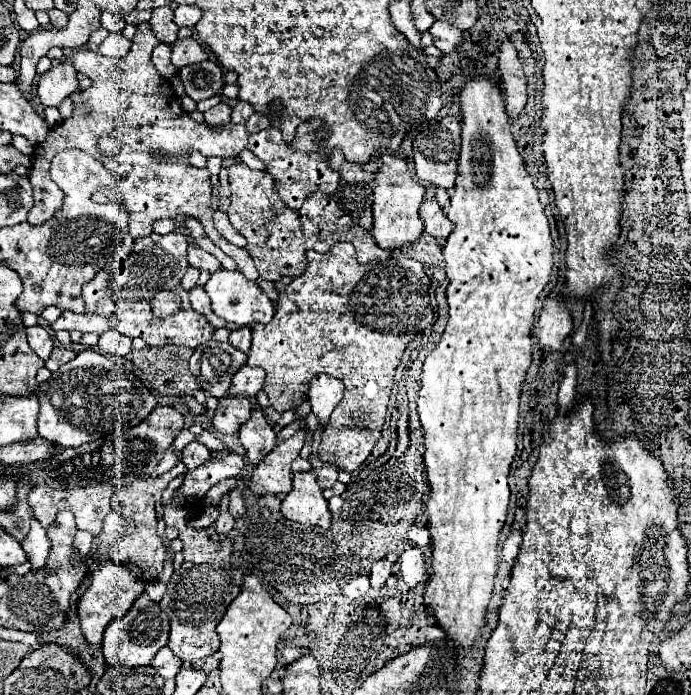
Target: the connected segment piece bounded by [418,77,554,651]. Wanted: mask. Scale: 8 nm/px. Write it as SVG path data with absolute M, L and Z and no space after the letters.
M472 77L462 93L460 93L460 105L462 105L462 151L458 159L458 177L456 177L456 187L452 195L452 205L448 211L448 219L454 223L454 231L446 239L444 245L444 263L446 263L446 275L448 275L448 289L446 289L446 301L448 301L448 323L444 327L444 333L434 347L434 351L426 357L424 367L422 367L422 381L420 381L420 395L418 395L418 415L420 423L424 427L424 465L426 465L426 475L428 475L428 485L430 485L430 499L428 499L428 529L432 537L432 575L430 581L426 583L426 593L424 593L424 603L432 607L434 617L438 625L446 631L446 637L454 641L454 647L462 647L464 651L472 649L472 643L476 641L480 627L484 625L484 613L492 595L492 583L496 575L496 543L500 529L506 521L508 513L508 471L512 465L512 459L516 455L516 431L518 431L518 415L520 415L520 385L526 377L526 371L532 361L532 323L534 323L534 311L536 311L536 301L542 289L548 285L550 271L554 265L554 241L550 237L550 227L548 219L544 215L544 209L538 201L538 189L532 183L532 177L528 175L524 161L516 149L516 143L510 133L508 125L508 115L504 109L504 97L498 89L496 83L492 83L488 77Z

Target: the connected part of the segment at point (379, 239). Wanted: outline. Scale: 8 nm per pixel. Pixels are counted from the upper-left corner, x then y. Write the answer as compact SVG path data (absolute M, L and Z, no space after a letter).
M390 153L382 155L382 167L376 175L376 183L378 185L374 189L374 205L372 205L372 215L374 215L372 237L382 249L400 249L406 243L414 243L424 231L424 225L418 217L418 209L426 189L422 187L422 183L412 179L406 161Z

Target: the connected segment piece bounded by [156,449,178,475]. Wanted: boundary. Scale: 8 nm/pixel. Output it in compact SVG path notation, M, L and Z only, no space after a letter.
M168 449L166 451L166 455L162 457L162 461L156 465L156 475L162 475L162 473L166 473L170 467L174 467L178 463L178 457L172 453L172 449Z

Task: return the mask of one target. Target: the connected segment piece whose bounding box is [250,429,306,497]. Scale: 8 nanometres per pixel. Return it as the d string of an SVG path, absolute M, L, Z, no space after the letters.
M298 429L290 439L278 443L262 461L254 467L250 477L250 491L256 495L274 493L284 497L292 489L292 461L298 457L304 445L304 431Z

